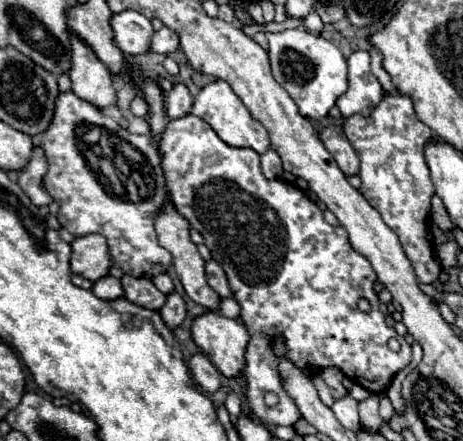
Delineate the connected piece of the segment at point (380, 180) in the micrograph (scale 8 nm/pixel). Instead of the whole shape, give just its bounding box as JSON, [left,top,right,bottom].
[356,90,442,284]

